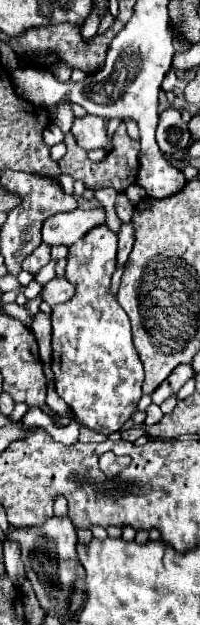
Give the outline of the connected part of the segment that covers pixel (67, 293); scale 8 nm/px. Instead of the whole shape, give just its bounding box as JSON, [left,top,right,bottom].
[42,277,76,307]

